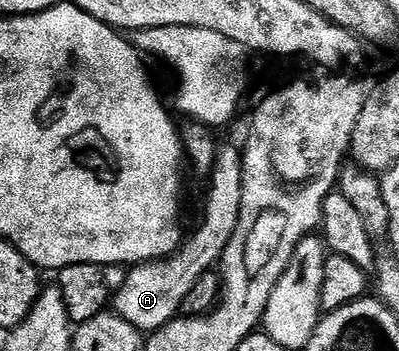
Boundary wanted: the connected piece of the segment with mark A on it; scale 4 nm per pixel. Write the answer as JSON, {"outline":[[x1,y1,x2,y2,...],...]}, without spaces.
{"outline":[[227,145,218,150,215,154,215,168,211,170,209,174,209,180,211,180,211,186,207,189,207,206,203,209,203,226,196,231,195,234,190,234,189,240,186,242,185,247,180,248,178,251,171,254,170,257,162,261,149,261,141,265,137,265,127,270,127,278,125,283,122,284,119,290,113,293,113,311,117,315,121,315,121,319,125,319,129,323,133,323,133,327,137,327,144,335,150,335,156,333,161,327,165,327,170,323,170,321,176,320,180,316,181,310,186,306,187,297,193,291,193,287,197,283,197,279,201,279,201,275,205,275,208,271,214,270,216,266,220,264,223,260,223,252,225,247,229,247,229,239,233,235,233,231,237,231,237,223,239,222,239,216,241,215,241,191,243,190,243,155,240,146]]}

